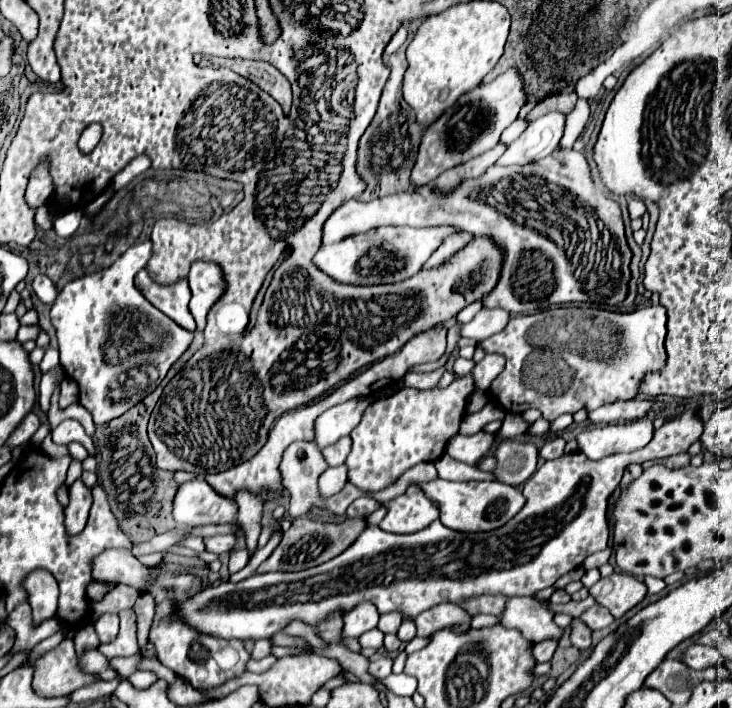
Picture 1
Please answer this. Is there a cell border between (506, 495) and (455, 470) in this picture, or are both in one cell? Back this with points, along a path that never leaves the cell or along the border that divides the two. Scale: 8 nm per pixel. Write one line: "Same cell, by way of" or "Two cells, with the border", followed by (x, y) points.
Two cells, with the border (439, 479), (449, 480), (449, 482), (485, 482), (495, 480)

